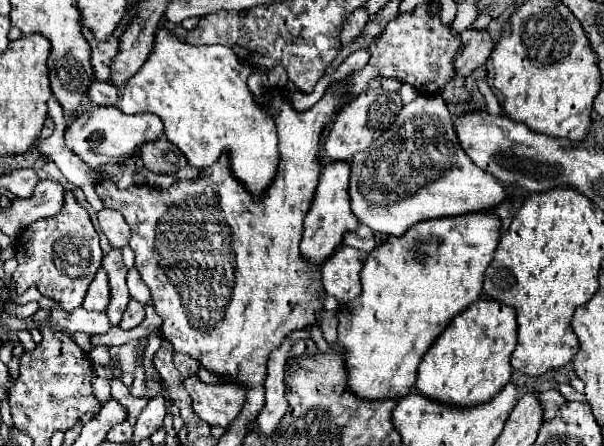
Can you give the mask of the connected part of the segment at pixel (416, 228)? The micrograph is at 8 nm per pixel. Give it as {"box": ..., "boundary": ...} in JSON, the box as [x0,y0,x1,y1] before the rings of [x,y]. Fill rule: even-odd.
{"box":[336,213,500,399],"boundary":[[[470,213],[470,215],[462,215],[462,217],[442,217],[442,219],[428,219],[428,221],[420,221],[416,225],[412,225],[412,229],[400,237],[388,237],[382,245],[378,245],[376,249],[370,251],[364,267],[362,267],[362,275],[360,275],[360,281],[362,281],[362,293],[346,303],[342,309],[338,309],[338,341],[336,345],[344,351],[344,365],[346,365],[346,375],[348,375],[348,389],[354,391],[358,397],[362,399],[402,399],[406,397],[408,393],[412,393],[414,389],[414,383],[416,383],[416,371],[418,371],[418,365],[422,361],[422,355],[430,349],[430,345],[436,341],[436,337],[440,337],[440,333],[446,329],[446,325],[458,315],[462,313],[464,309],[468,309],[474,301],[480,299],[482,295],[482,281],[484,281],[484,271],[486,267],[490,265],[492,257],[494,257],[494,251],[496,251],[496,245],[500,241],[500,219],[494,215],[494,213]],[[344,313],[348,315],[350,319],[350,325],[344,325]]]}

